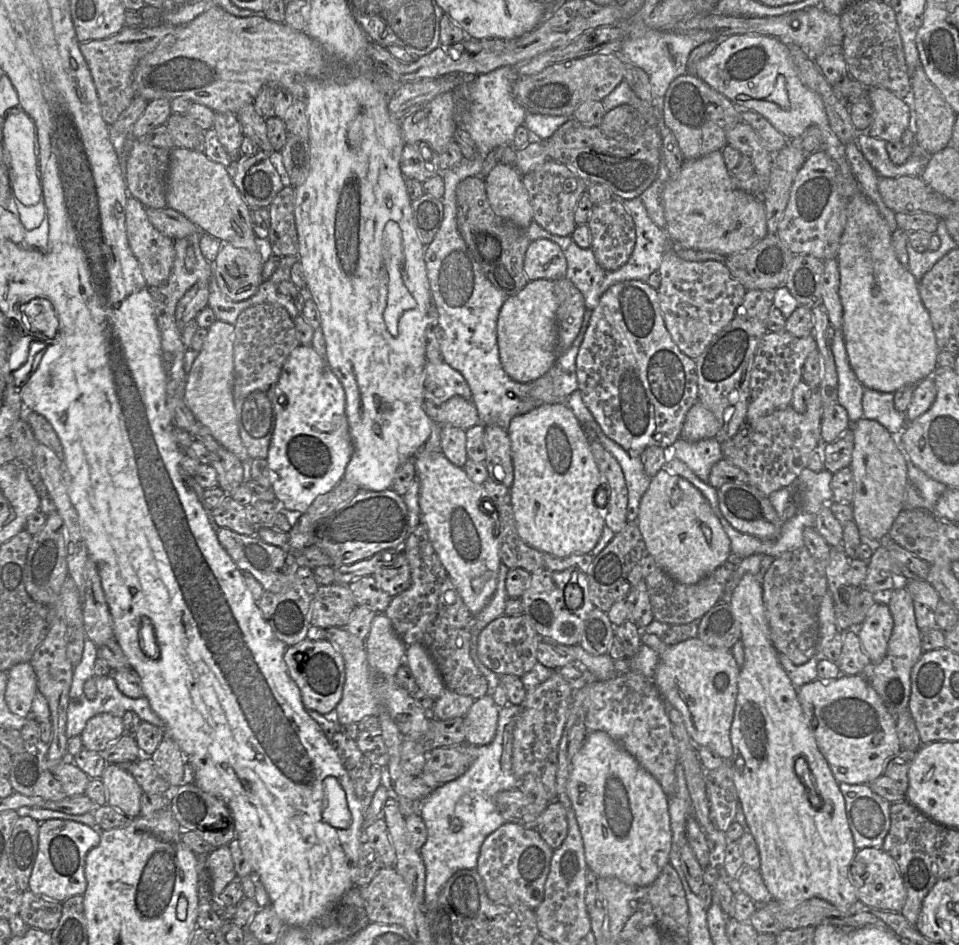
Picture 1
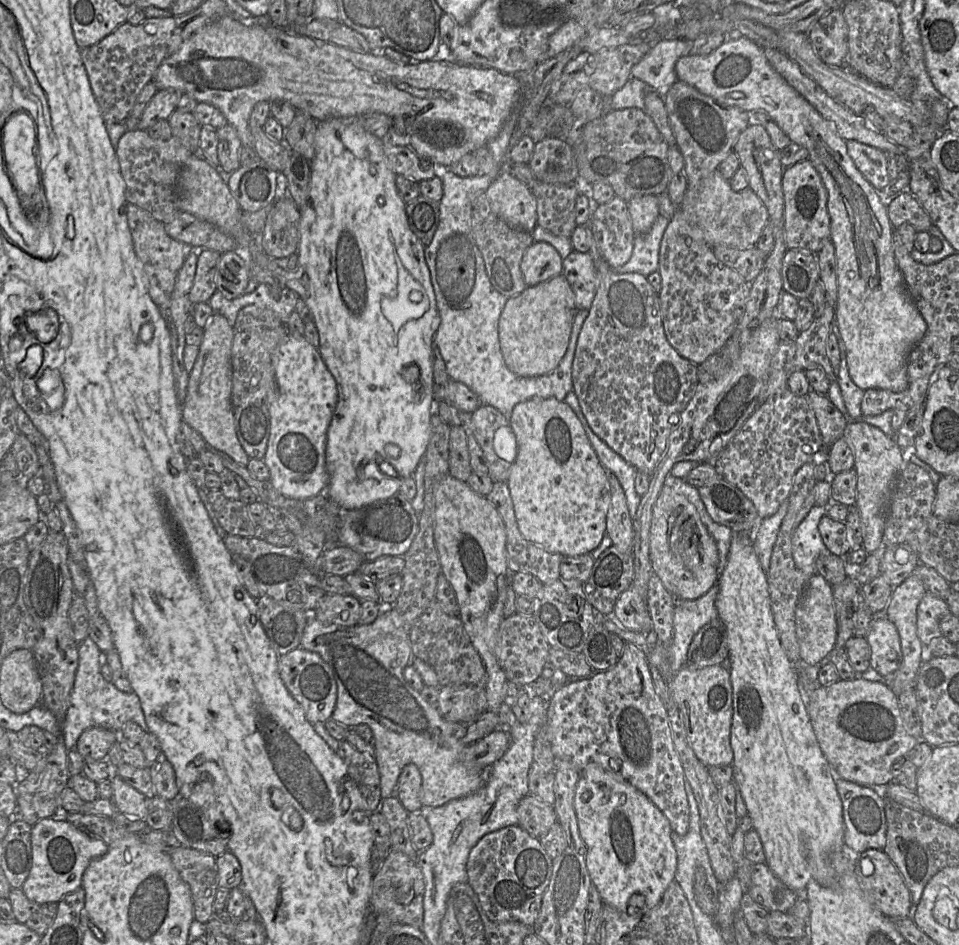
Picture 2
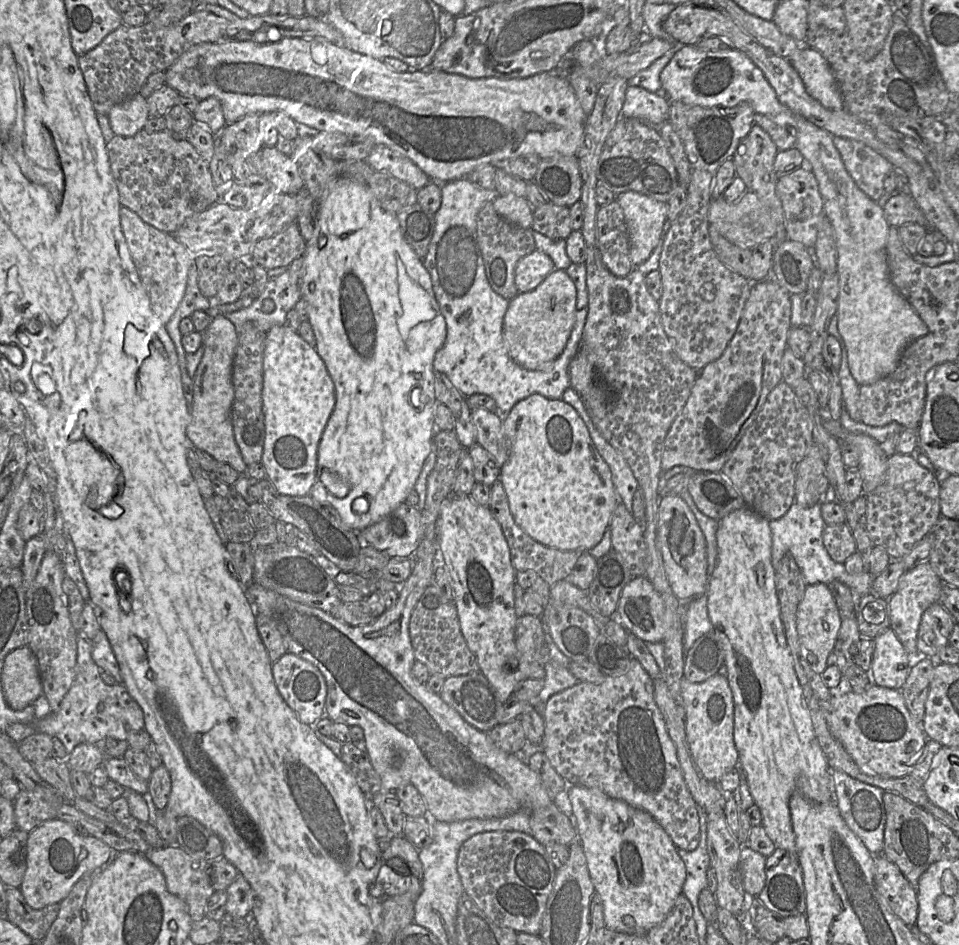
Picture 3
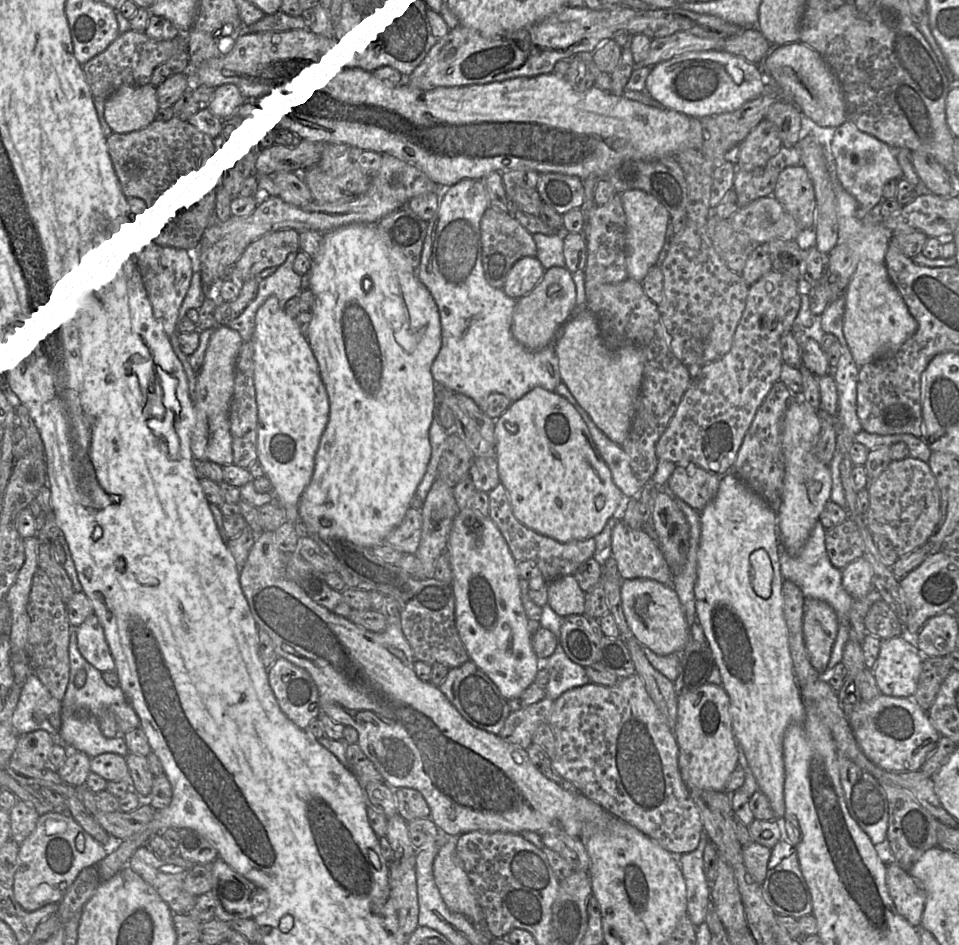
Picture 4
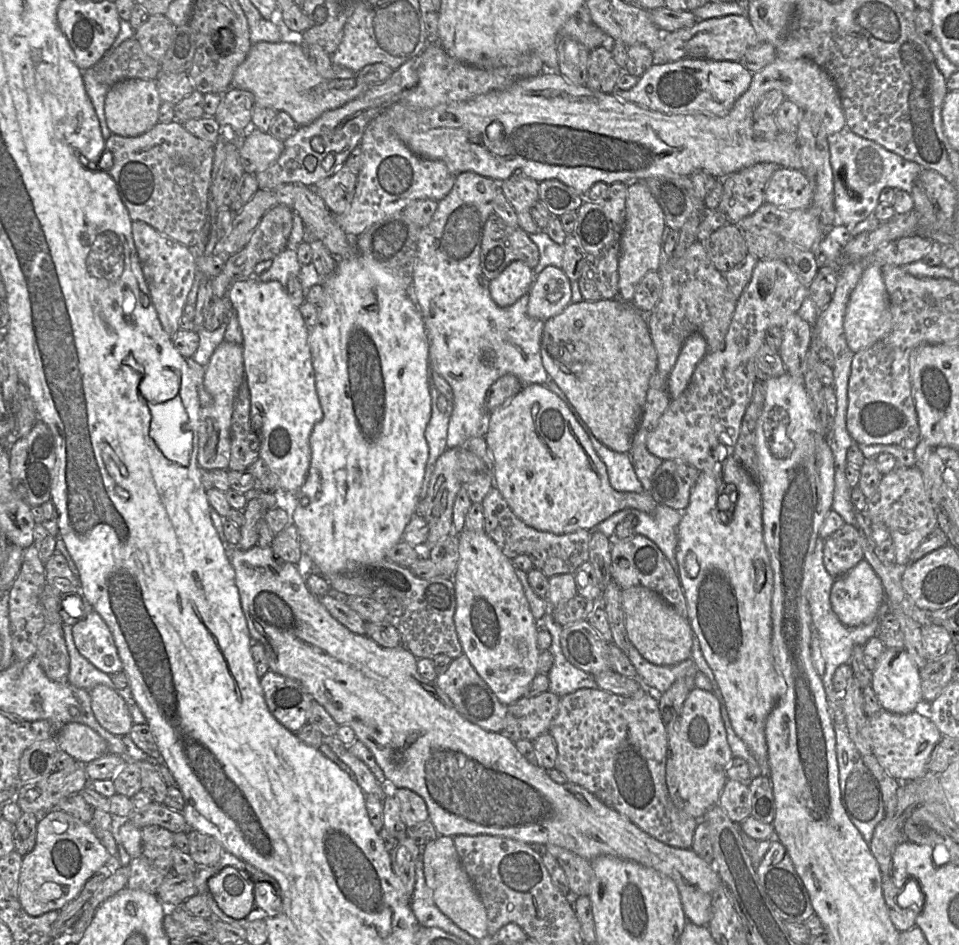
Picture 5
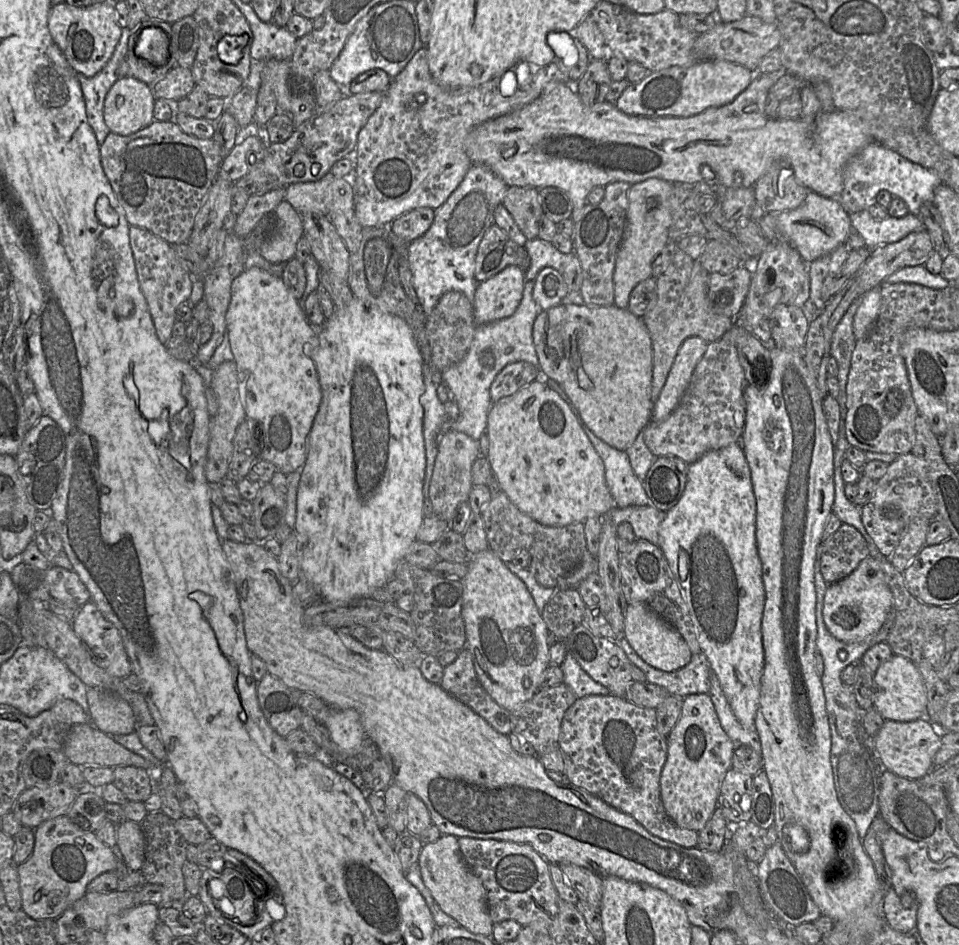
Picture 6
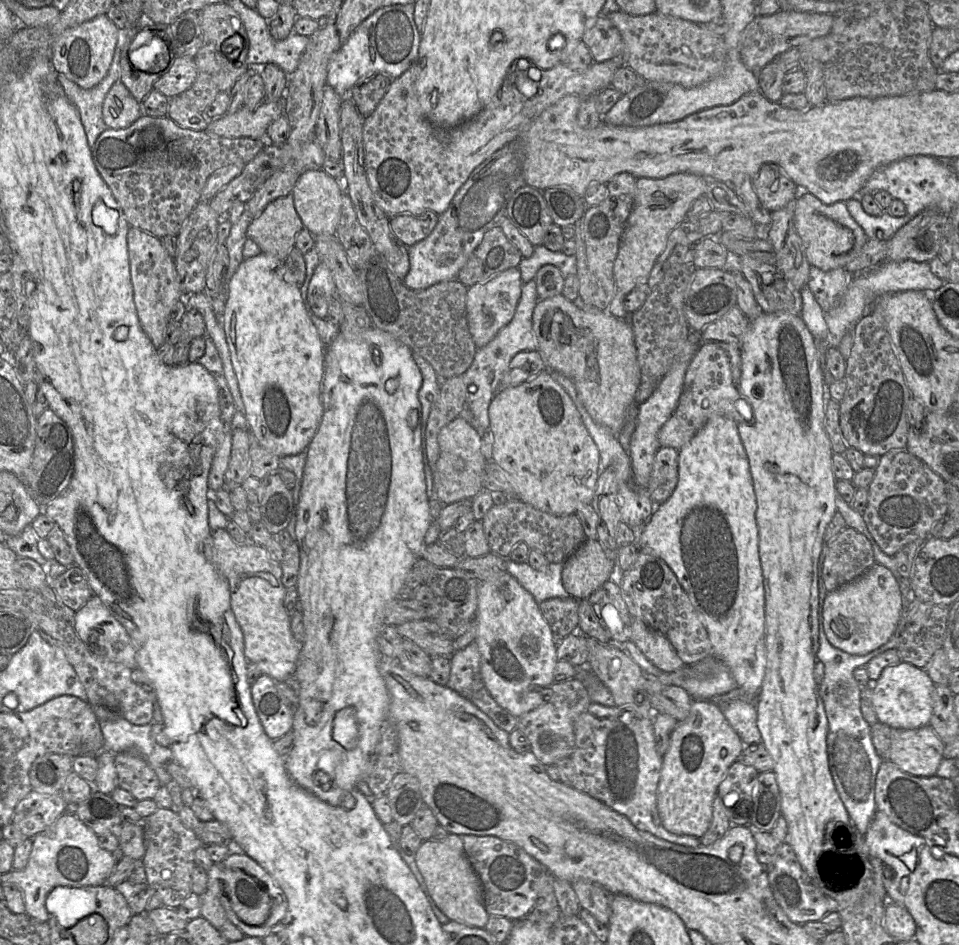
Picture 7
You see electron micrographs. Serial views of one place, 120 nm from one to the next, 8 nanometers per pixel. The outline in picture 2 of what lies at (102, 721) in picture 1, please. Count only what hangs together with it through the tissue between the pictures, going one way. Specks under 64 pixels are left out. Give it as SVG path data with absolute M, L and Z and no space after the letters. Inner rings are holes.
M101 727L85 730L79 737L75 749L84 763L100 762L108 756L110 748L119 741L120 734Z

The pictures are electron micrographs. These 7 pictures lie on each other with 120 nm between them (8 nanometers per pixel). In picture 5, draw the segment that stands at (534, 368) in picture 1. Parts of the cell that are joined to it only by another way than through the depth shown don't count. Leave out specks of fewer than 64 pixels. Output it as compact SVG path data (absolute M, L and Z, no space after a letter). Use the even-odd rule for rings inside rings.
M547 266L537 275L530 288L527 314L546 322L572 303L571 296L570 280L561 268Z

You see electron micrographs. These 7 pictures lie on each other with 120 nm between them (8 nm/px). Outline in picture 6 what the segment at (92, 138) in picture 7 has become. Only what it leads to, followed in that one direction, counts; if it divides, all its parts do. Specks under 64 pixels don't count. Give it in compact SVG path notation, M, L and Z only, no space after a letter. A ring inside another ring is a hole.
M122 28L120 40L111 58L97 74L92 77L77 74L85 102L87 120L94 132L98 146L111 132L104 122L104 101L108 91L118 80L117 70L121 62L126 60L130 34L130 29Z

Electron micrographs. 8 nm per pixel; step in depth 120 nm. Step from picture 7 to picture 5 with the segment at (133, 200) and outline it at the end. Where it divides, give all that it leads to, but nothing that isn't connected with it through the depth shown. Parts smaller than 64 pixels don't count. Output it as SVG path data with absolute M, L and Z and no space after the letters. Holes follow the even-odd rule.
M174 120L170 123L158 122L149 131L136 137L111 134L105 141L105 150L111 152L113 159L113 165L107 173L114 180L130 219L145 222L161 235L186 247L195 246L207 217L214 160L213 145L190 134L182 123Z

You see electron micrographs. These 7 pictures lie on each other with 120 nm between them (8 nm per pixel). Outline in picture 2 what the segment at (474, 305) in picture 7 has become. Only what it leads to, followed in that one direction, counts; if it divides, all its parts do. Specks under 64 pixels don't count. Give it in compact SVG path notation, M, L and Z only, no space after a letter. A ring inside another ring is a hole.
M533 242L524 252L520 269L527 286L535 286L563 272L563 259L546 242Z

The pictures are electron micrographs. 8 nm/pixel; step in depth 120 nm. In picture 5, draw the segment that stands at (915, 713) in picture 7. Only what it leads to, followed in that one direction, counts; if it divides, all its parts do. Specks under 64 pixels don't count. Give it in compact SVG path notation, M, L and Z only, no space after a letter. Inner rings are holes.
M905 648L885 649L872 671L871 685L882 709L891 713L911 713L922 701L920 670Z

